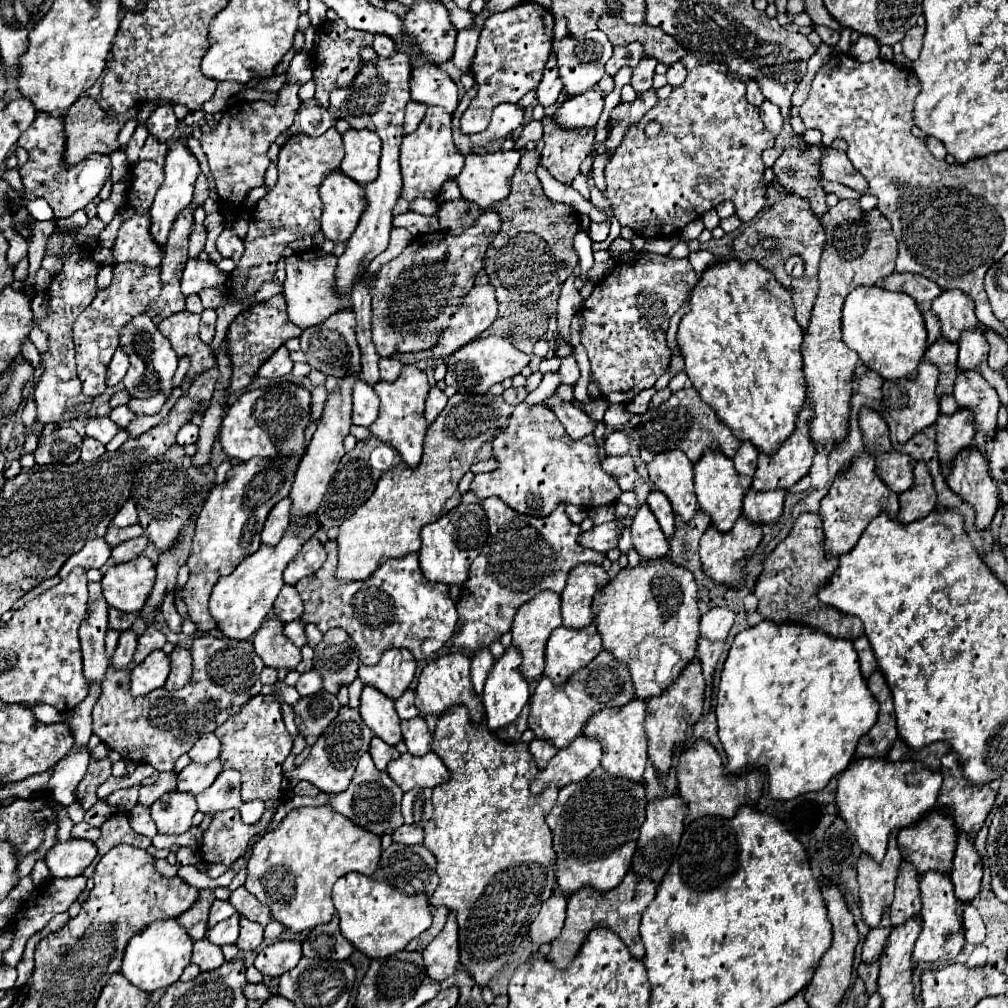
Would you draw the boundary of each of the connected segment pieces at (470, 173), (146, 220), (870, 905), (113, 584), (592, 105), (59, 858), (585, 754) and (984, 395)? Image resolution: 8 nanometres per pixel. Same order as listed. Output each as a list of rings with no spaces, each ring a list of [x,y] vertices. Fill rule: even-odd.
[[[498,150],[498,152],[488,152],[488,154],[466,156],[466,164],[462,172],[456,176],[456,184],[462,192],[462,198],[476,202],[480,208],[490,208],[496,202],[504,200],[510,192],[510,178],[514,176],[520,156],[522,154],[518,150]]]
[[[132,214],[122,222],[112,246],[116,262],[134,262],[142,266],[160,266],[164,248],[150,234],[150,214]]]
[[[896,830],[890,834],[886,856],[882,864],[876,864],[870,856],[862,854],[858,858],[858,884],[860,884],[860,912],[868,928],[878,926],[882,912],[890,906],[894,896],[894,880],[902,862],[900,850],[896,846]]]
[[[146,556],[110,566],[102,578],[104,598],[122,612],[140,612],[156,578],[156,568]]]
[[[588,90],[580,96],[566,100],[554,112],[554,122],[558,126],[572,130],[572,128],[594,128],[604,108],[604,98],[596,90]]]
[[[66,840],[56,844],[46,854],[46,864],[54,878],[74,878],[96,858],[96,846],[90,840]]]
[[[578,736],[568,748],[558,750],[558,754],[550,760],[550,764],[538,772],[532,780],[532,794],[540,794],[548,784],[556,784],[558,788],[578,782],[586,778],[602,758],[602,746],[598,742],[588,740],[586,736]]]
[[[974,370],[958,372],[952,396],[960,408],[966,408],[974,414],[974,424],[978,430],[982,430],[988,440],[994,438],[994,430],[998,430],[996,414],[1000,400],[996,390],[982,378],[982,374]]]

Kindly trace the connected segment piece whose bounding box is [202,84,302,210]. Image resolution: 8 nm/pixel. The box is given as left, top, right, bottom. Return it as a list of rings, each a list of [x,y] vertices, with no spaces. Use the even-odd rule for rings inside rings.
[[[284,84],[278,90],[278,98],[274,104],[264,100],[242,100],[226,108],[222,120],[212,128],[212,132],[204,134],[202,150],[208,158],[218,196],[230,210],[240,208],[240,202],[244,200],[250,188],[264,184],[264,172],[270,164],[270,158],[266,156],[268,146],[278,138],[280,132],[292,126],[296,110],[302,104],[302,100],[298,98],[300,88],[302,84]]]

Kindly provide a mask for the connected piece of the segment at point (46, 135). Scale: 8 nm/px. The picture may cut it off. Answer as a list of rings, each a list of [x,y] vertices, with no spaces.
[[[36,114],[36,120],[32,126],[18,138],[18,146],[22,146],[28,152],[28,162],[20,168],[22,184],[24,184],[24,198],[44,198],[56,218],[68,218],[76,210],[84,208],[88,202],[92,202],[106,180],[110,178],[110,158],[106,154],[92,154],[84,158],[80,164],[72,168],[62,168],[62,152],[64,152],[64,124],[62,120],[56,120],[50,114]]]

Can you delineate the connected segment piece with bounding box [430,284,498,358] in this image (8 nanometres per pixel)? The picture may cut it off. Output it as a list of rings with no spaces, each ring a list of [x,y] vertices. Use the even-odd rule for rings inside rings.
[[[490,284],[474,286],[462,302],[464,306],[460,306],[460,310],[452,316],[450,326],[442,332],[438,344],[430,350],[432,358],[444,358],[470,340],[476,340],[486,328],[492,326],[498,316],[498,302]]]

